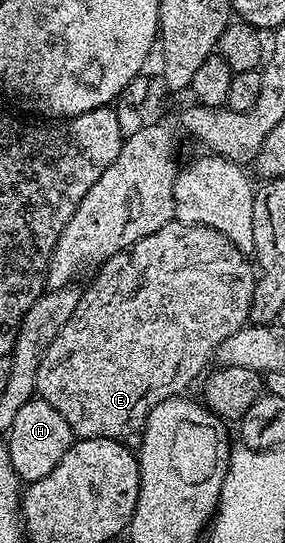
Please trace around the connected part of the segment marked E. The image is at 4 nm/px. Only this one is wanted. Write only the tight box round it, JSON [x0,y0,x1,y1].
[36,220,257,440]

